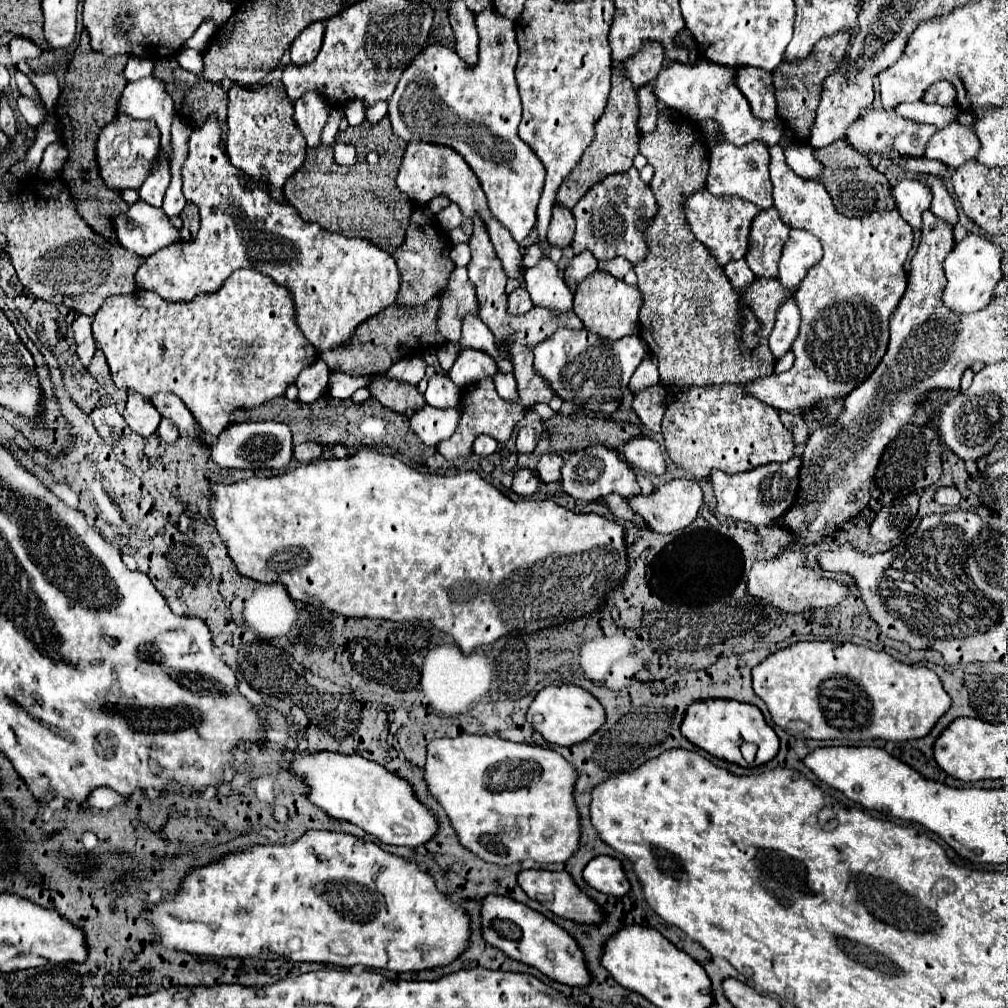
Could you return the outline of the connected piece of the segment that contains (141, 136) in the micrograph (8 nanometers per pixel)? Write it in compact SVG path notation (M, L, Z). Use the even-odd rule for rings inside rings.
M116 115L112 123L108 123L96 139L96 163L98 173L108 189L124 191L124 189L140 189L144 179L150 175L160 157L160 131L154 121L136 121L130 117Z

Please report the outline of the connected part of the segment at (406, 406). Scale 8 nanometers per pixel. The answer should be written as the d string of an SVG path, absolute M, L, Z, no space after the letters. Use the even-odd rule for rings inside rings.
M386 375L374 377L368 383L368 389L370 389L370 395L378 399L386 409L402 413L402 415L410 415L422 405L426 405L424 397L418 393L414 385L390 379Z

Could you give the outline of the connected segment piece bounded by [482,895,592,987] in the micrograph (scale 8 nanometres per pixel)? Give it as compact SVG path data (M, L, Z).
M488 895L482 907L482 925L484 925L484 939L504 951L508 957L522 961L530 967L536 967L542 971L548 979L570 985L570 987L586 987L590 985L592 977L584 959L582 949L578 943L556 923L546 919L542 913L516 903L508 897L498 897L498 895Z

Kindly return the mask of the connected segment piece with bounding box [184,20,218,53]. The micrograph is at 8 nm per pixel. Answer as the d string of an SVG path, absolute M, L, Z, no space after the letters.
M211 20L204 21L196 30L193 37L185 42L184 47L197 49L200 53L207 49L212 37L216 35L218 27Z

